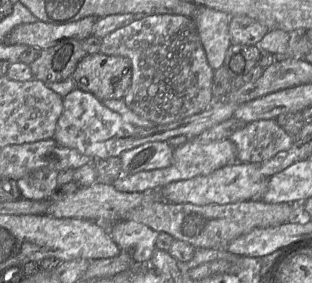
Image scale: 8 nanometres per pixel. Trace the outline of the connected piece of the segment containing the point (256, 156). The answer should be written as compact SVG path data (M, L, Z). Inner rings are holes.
M274 119L248 123L229 139L236 146L238 162L253 164L262 164L277 153L289 150L296 141Z

